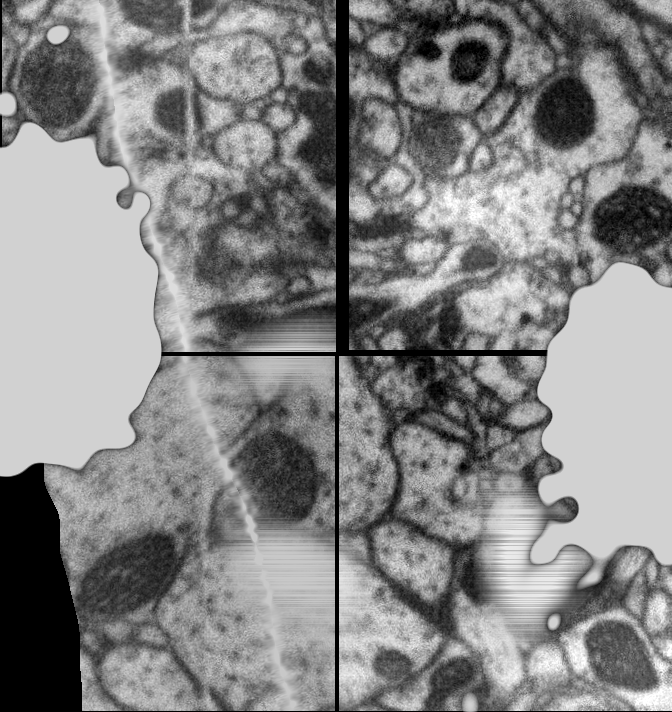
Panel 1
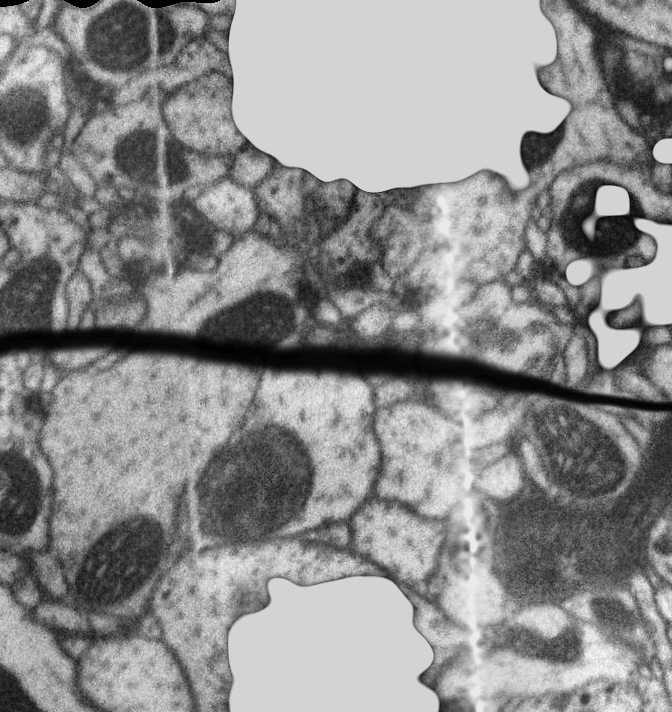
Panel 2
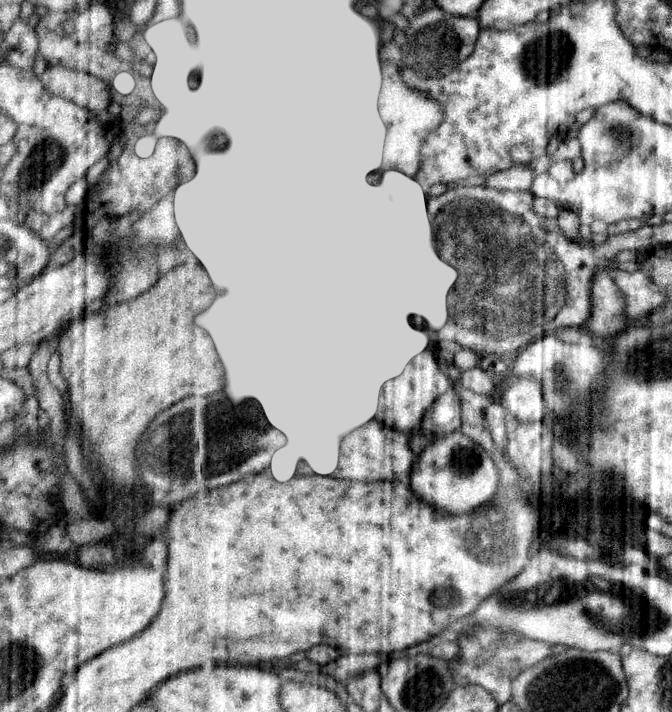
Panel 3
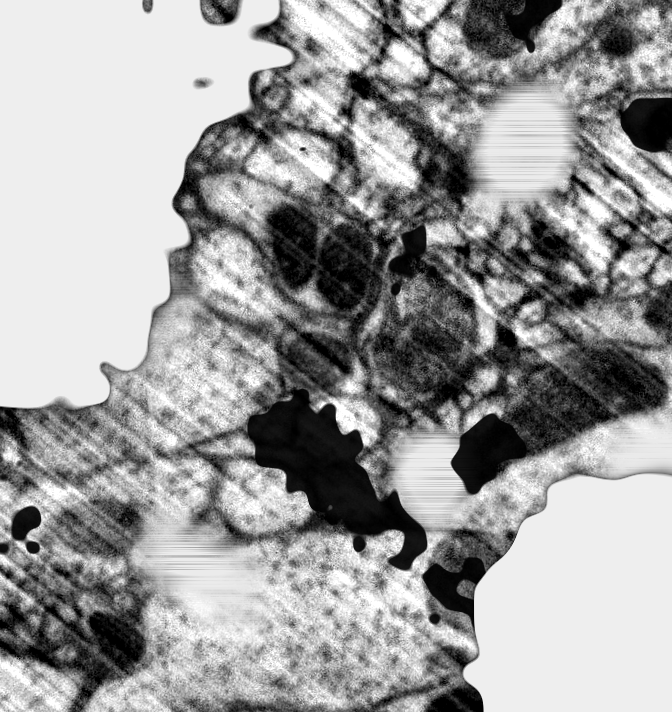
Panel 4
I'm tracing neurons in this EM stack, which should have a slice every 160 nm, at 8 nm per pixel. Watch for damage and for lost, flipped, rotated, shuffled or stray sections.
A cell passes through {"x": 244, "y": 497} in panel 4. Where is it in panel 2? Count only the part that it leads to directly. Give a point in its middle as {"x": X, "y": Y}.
{"x": 405, "y": 543}

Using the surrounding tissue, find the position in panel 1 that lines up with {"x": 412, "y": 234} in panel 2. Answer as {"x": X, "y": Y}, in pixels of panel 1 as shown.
{"x": 447, "y": 193}

